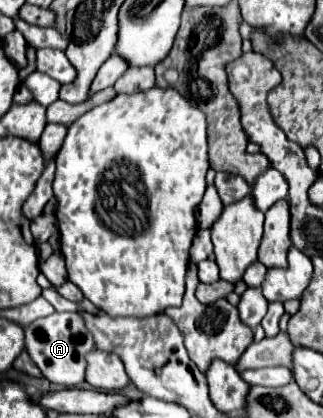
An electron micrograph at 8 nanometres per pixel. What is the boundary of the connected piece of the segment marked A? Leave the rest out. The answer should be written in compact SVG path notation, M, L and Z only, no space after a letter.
M55 312L47 318L39 318L25 326L25 348L33 362L41 368L49 382L63 386L77 386L85 380L85 354L95 346L91 332L85 328L83 318L77 312Z

